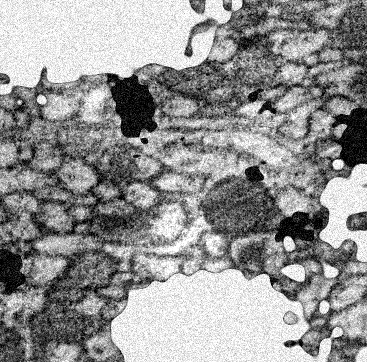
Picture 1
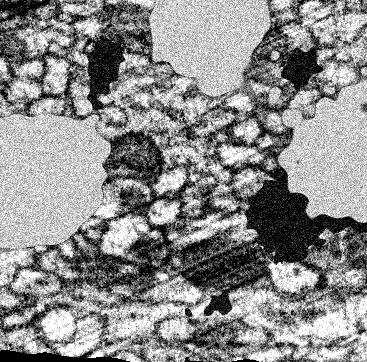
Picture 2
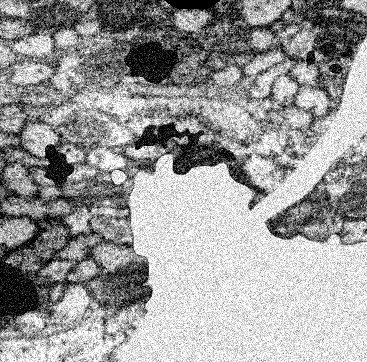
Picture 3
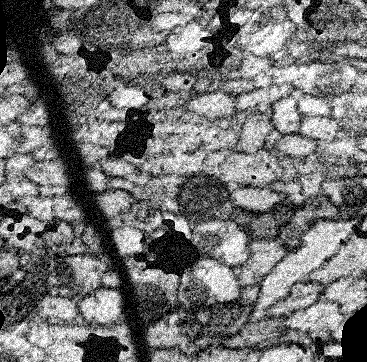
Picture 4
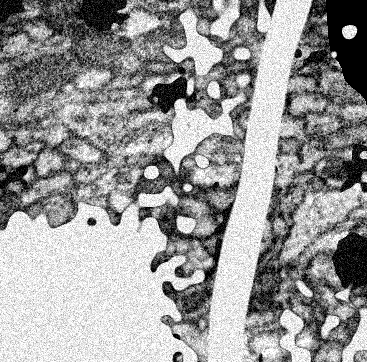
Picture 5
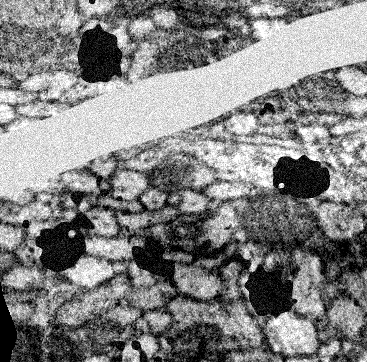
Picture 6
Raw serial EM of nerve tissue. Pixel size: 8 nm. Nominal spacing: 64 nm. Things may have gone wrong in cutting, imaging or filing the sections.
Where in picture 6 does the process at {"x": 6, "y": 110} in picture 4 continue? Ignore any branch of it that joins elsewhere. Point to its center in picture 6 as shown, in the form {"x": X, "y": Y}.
{"x": 41, "y": 109}

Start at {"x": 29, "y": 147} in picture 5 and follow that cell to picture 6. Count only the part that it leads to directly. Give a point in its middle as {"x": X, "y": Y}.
{"x": 153, "y": 200}

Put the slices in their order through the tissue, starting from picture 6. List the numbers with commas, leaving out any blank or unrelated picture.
6, 3, 1, 4, 2, 5

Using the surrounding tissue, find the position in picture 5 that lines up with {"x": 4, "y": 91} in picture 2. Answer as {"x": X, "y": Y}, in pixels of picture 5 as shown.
{"x": 330, "y": 104}

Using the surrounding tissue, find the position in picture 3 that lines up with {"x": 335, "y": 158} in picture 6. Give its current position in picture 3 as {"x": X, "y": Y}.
{"x": 256, "y": 102}

